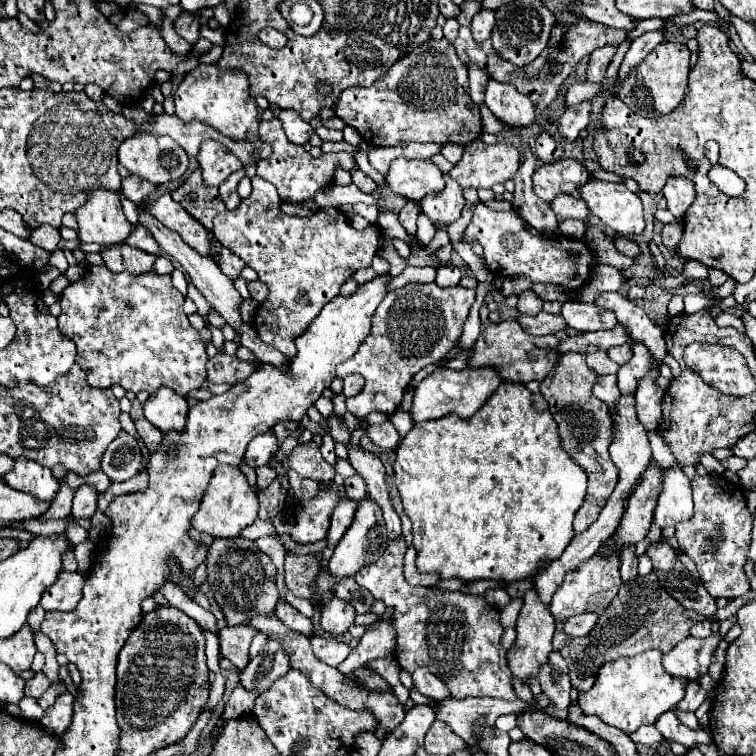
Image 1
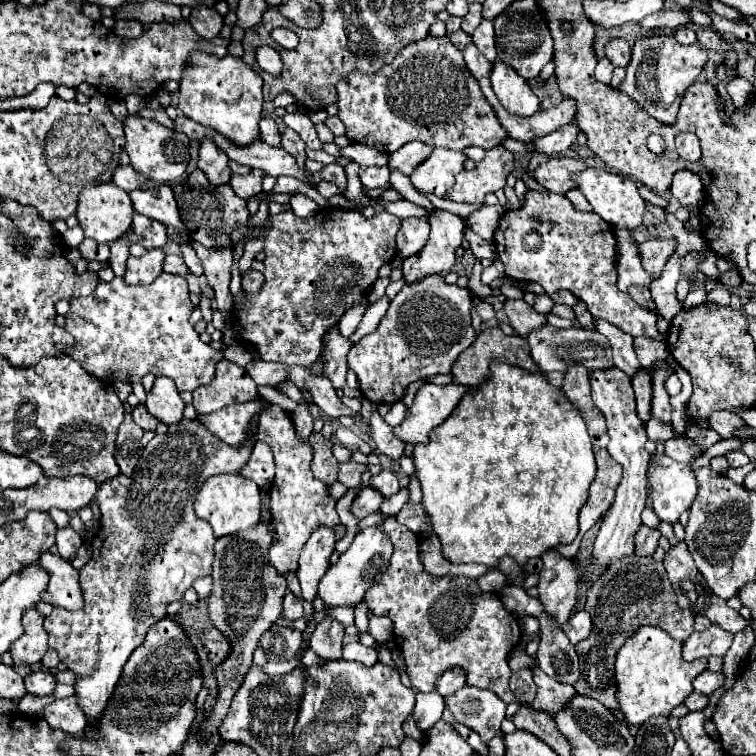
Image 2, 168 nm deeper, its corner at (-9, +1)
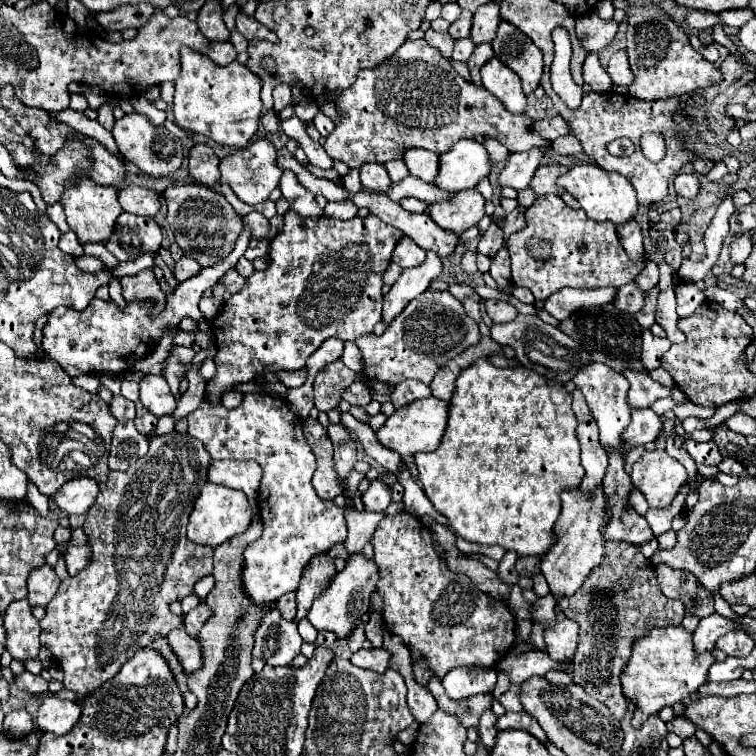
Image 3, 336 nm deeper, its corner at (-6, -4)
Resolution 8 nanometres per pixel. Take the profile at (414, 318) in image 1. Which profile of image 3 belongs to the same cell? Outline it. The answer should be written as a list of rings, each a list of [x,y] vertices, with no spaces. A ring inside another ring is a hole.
[[[425,291],[403,309],[403,313],[385,329],[381,337],[359,337],[357,347],[363,351],[363,373],[369,385],[377,381],[397,385],[405,379],[417,379],[429,385],[437,369],[467,347],[477,345],[479,339],[479,327],[465,313],[461,301],[457,301],[449,291]]]

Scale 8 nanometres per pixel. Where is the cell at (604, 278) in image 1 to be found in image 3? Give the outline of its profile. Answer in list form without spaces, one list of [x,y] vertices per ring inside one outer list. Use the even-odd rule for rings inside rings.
[[[607,287],[607,289],[561,289],[561,291],[553,293],[545,301],[543,307],[545,307],[545,311],[549,311],[549,315],[563,321],[563,319],[571,317],[575,313],[575,309],[611,303],[611,299],[615,299],[615,291],[617,289],[613,289],[613,287]]]

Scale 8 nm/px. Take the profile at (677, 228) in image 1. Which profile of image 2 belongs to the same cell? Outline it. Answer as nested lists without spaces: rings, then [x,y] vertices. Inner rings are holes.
[[[656,238],[656,240],[646,240],[644,244],[638,246],[640,252],[640,260],[642,260],[642,268],[652,274],[658,276],[666,264],[666,260],[676,252],[678,248],[678,240],[676,238]]]

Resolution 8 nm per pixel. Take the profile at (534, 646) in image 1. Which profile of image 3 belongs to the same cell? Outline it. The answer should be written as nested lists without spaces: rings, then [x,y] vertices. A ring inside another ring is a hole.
[[[565,489],[561,493],[563,501],[563,511],[555,523],[555,533],[557,533],[557,543],[543,555],[541,559],[541,571],[549,583],[551,593],[561,599],[561,597],[571,597],[581,583],[587,579],[593,567],[597,567],[603,561],[605,555],[605,521],[607,517],[607,507],[605,507],[605,493],[601,489],[593,489],[593,497],[587,499],[581,489]]]

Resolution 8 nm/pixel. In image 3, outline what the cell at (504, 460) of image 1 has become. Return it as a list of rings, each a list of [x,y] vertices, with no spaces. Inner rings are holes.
[[[477,359],[457,379],[441,445],[433,453],[415,455],[419,481],[433,507],[449,519],[451,527],[465,541],[501,545],[519,555],[545,555],[545,549],[557,537],[553,525],[561,515],[559,495],[563,489],[579,487],[583,479],[575,427],[577,419],[571,411],[571,395],[563,385],[521,365],[501,369],[485,359]],[[555,391],[561,393],[561,403],[553,401]]]

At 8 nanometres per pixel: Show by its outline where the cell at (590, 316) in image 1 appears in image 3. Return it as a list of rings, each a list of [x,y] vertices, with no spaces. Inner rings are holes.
[[[627,369],[623,375],[631,383],[631,389],[629,389],[629,395],[627,395],[631,409],[647,409],[657,399],[671,397],[671,391],[675,389],[675,387],[663,387],[657,381],[653,381],[651,377],[647,377],[645,373],[637,373],[637,371],[631,371],[631,369]]]

